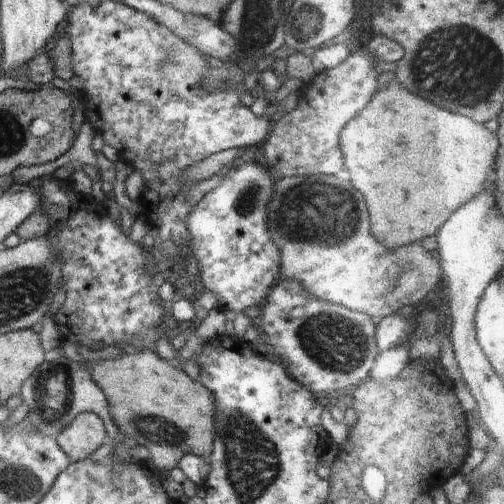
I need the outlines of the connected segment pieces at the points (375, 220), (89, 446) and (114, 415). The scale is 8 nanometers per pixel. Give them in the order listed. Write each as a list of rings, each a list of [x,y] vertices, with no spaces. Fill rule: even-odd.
[[[392,82],[380,88],[364,106],[364,110],[358,112],[358,116],[354,116],[342,128],[340,150],[344,154],[344,166],[350,172],[352,186],[366,200],[372,236],[382,246],[394,250],[412,242],[420,242],[422,238],[432,236],[434,230],[438,232],[448,216],[470,196],[474,196],[476,190],[480,190],[494,164],[498,138],[490,134],[482,124],[442,110]],[[462,156],[468,158],[466,164],[462,164]]]
[[[79,414],[55,440],[62,452],[75,463],[88,458],[102,444],[108,442],[104,423],[97,414]]]
[[[150,349],[121,354],[109,360],[91,362],[87,367],[92,380],[106,395],[111,418],[119,430],[137,444],[148,448],[153,463],[160,473],[170,473],[181,457],[188,453],[208,460],[209,454],[213,451],[213,434],[215,433],[213,414],[216,408],[210,389],[207,389],[199,380],[195,381],[183,370],[175,368],[170,362],[163,361],[154,350]]]

